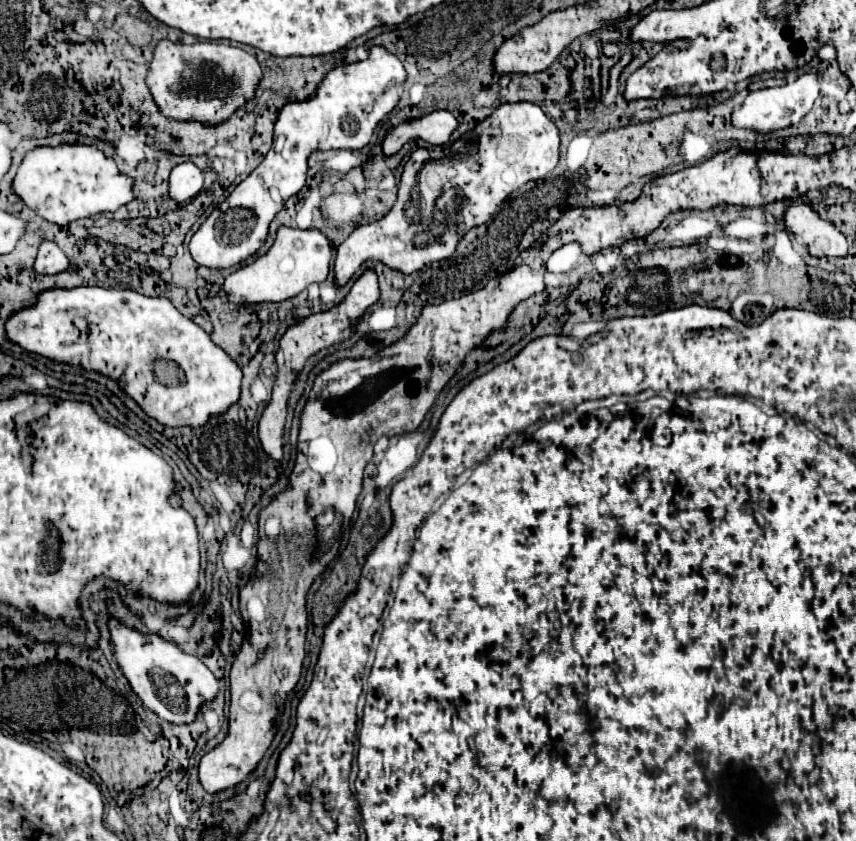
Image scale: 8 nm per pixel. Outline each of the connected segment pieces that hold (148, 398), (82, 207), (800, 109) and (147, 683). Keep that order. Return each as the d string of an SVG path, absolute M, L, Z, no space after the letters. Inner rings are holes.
M98 286L52 288L52 290L44 290L40 298L42 300L38 300L36 296L34 304L30 304L28 308L20 308L8 316L6 320L8 340L22 346L28 352L54 360L56 364L70 364L74 356L78 356L80 366L84 370L94 370L110 380L118 380L120 388L130 398L134 398L134 402L150 418L158 420L160 424L196 428L196 426L206 424L210 414L216 414L216 412L220 414L228 406L238 402L242 370L238 368L236 362L230 360L230 356L222 348L218 348L210 340L210 336L200 326L196 326L190 318L182 316L178 310L172 310L170 300L150 298L134 290ZM78 320L84 320L82 324L84 328L78 326Z
M58 144L38 146L24 156L12 182L12 192L40 218L64 226L78 218L116 212L120 206L126 206L136 198L134 182L136 180L126 176L116 160L102 150L86 144Z
M808 68L804 74L800 74L796 80L786 82L784 86L762 88L762 90L750 92L744 98L742 106L738 110L734 110L732 124L736 128L752 128L756 132L772 132L772 130L786 128L790 124L800 122L804 118L804 114L808 114L812 110L812 104L820 94L820 78L822 78L822 72L818 68Z
M114 616L108 618L108 630L114 658L122 674L126 676L142 704L156 712L160 718L174 724L192 722L196 718L198 706L216 696L218 682L198 656L184 652L178 644L164 640L160 634L138 632L136 628L126 626Z

